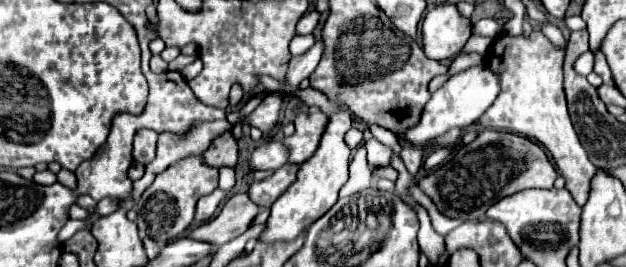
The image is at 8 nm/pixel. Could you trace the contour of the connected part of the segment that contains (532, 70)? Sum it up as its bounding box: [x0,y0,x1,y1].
[477,31,597,205]

